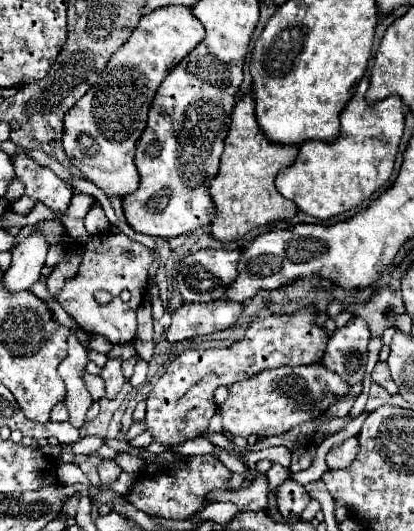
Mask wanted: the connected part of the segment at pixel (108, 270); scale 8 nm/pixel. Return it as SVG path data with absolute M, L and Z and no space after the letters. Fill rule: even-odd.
M103 232L103 234L95 234L89 236L87 242L83 244L69 244L69 250L73 250L75 254L79 254L81 264L79 264L79 272L75 274L75 278L71 278L69 282L65 282L63 286L63 302L61 308L79 324L79 328L91 336L105 336L109 342L113 344L127 344L135 338L137 334L137 308L143 302L145 296L145 288L147 288L147 270L155 260L155 252L147 246L143 246L141 242L131 240L125 234L113 234L113 232ZM125 252L131 252L133 256L125 256ZM99 290L109 292L113 298L107 304L99 304L95 300L95 294ZM121 290L129 290L133 292L129 302L121 302L119 294Z

